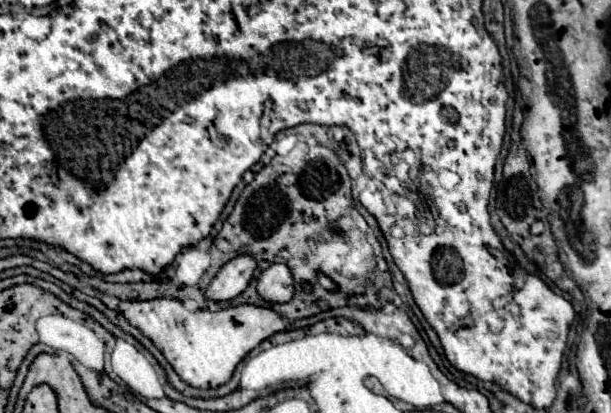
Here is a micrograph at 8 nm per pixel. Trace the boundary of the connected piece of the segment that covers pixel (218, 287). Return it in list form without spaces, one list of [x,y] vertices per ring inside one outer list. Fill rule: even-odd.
[[[240,255],[232,261],[228,261],[218,275],[214,277],[214,281],[210,283],[210,287],[206,289],[206,299],[210,301],[230,301],[236,295],[240,295],[256,269],[256,261],[248,255]]]

